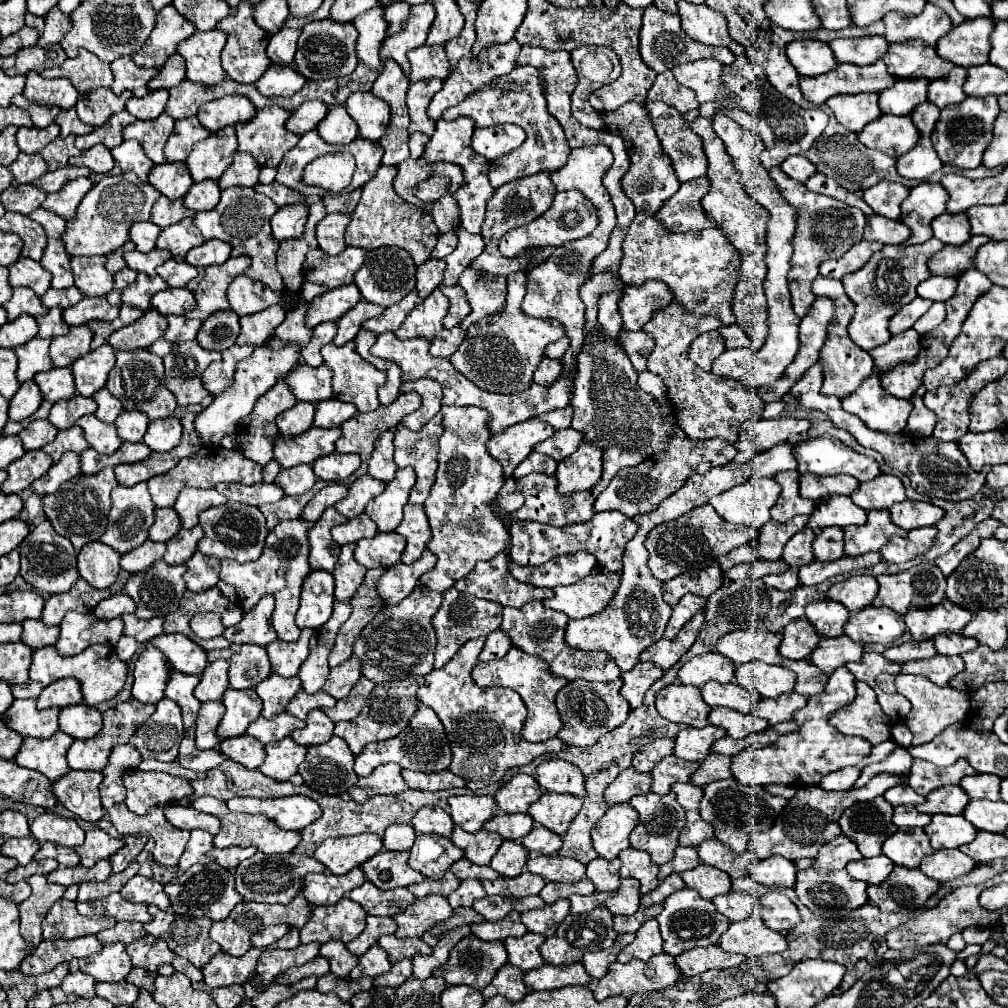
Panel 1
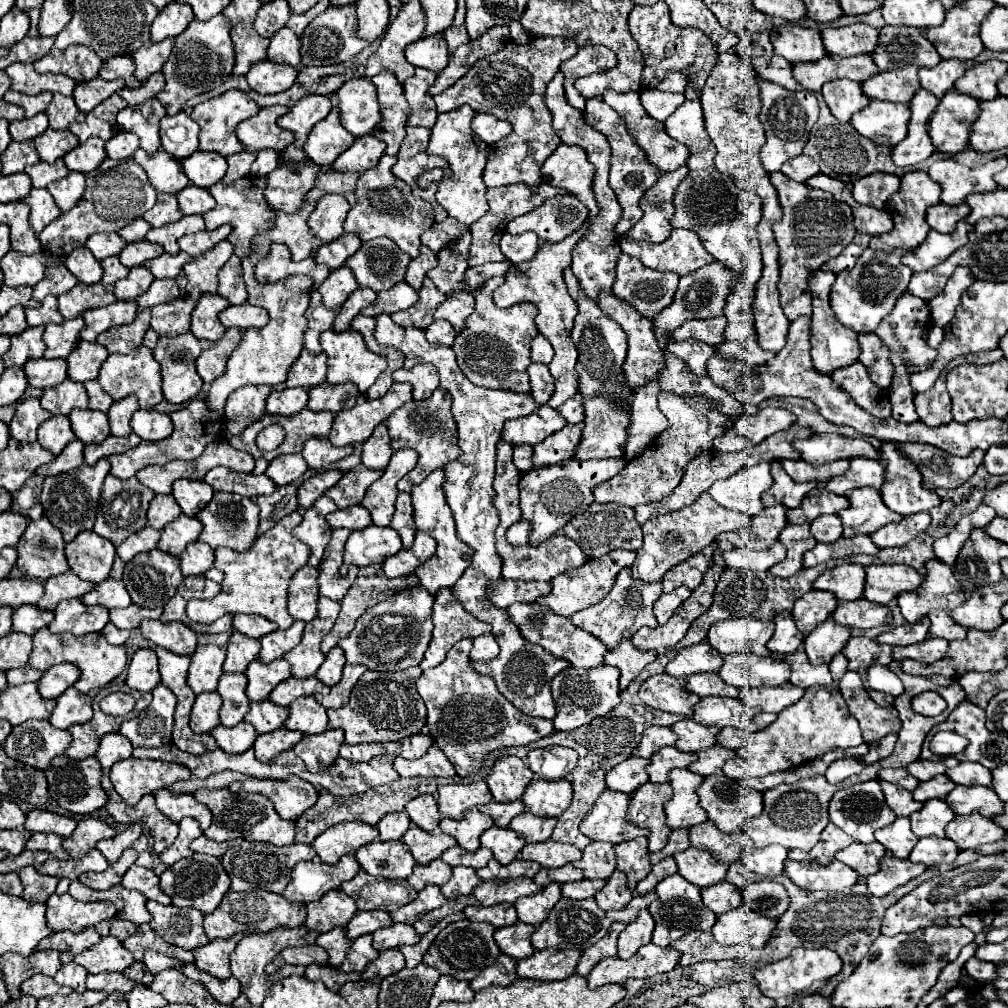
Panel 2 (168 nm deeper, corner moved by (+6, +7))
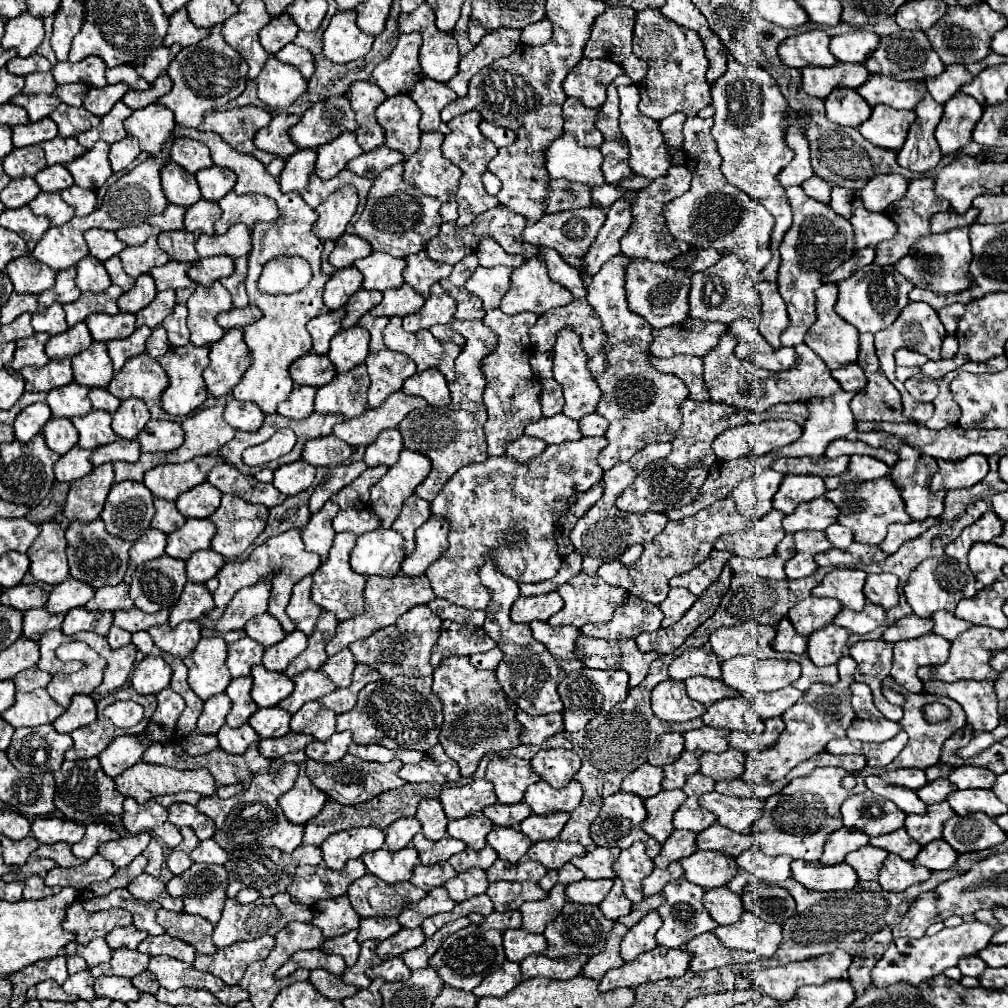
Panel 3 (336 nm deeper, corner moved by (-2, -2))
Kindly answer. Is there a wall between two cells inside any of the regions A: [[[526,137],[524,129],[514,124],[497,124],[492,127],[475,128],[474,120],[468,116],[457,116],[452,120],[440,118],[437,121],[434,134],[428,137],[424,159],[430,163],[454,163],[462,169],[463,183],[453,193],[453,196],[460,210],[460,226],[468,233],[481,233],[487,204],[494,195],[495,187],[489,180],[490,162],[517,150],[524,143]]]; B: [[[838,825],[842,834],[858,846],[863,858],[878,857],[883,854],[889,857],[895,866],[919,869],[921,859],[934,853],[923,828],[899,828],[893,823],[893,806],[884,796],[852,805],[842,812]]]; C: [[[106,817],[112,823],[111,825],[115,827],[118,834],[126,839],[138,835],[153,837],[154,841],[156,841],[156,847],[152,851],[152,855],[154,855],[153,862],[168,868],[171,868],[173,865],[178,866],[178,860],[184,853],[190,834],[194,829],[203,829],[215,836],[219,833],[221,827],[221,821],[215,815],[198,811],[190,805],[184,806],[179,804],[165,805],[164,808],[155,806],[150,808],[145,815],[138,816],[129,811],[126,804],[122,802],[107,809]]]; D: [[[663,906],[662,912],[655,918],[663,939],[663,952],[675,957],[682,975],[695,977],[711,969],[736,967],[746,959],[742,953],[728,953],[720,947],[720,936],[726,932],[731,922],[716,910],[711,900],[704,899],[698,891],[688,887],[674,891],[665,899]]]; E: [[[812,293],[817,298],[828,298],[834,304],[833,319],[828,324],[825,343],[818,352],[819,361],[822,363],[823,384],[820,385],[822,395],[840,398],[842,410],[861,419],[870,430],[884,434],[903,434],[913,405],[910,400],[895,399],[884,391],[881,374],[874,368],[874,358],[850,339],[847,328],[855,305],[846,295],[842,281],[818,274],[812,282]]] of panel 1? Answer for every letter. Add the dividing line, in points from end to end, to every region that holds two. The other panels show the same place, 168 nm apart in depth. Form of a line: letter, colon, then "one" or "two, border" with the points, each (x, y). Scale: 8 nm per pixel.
A: two, border (475, 128), (471, 136), (471, 146), (490, 161)
B: two, border (899, 828), (881, 845), (882, 853)
C: two, border (163, 808), (162, 812), (165, 818), (173, 826), (187, 829), (190, 832)
D: two, border (718, 944), (693, 946), (683, 950), (675, 957)
E: two, border (874, 371), (857, 387), (841, 399)

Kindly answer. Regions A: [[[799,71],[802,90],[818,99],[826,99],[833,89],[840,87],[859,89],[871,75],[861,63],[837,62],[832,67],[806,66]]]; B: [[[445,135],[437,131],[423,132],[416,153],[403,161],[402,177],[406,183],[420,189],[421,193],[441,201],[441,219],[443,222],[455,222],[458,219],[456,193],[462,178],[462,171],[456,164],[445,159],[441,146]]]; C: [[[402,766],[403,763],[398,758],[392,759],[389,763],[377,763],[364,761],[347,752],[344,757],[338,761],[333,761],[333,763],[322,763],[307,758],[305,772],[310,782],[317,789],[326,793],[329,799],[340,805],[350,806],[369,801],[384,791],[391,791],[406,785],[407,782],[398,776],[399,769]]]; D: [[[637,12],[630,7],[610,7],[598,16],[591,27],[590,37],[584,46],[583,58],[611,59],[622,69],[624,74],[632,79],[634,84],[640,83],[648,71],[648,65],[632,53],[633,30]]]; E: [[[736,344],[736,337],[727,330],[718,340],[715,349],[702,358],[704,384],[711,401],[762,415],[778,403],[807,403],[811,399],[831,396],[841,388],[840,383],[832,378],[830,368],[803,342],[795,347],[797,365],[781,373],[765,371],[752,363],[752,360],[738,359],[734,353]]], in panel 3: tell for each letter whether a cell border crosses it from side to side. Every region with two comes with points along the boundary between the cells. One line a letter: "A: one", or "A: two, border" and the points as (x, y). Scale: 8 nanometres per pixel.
A: one
B: one
C: one
D: one
E: one

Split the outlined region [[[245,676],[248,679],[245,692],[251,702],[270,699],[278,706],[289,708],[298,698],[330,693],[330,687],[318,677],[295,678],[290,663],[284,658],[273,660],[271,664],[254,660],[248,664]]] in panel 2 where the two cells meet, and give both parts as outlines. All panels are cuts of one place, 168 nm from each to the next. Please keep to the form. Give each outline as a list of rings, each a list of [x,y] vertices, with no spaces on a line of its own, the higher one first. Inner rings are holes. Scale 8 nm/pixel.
[[[284,658],[273,660],[271,664],[261,662],[260,659],[254,660],[248,664],[245,673],[248,679],[246,696],[251,702],[264,702],[269,699],[276,686],[292,675],[290,663]]]
[[[292,675],[272,690],[269,699],[278,706],[289,708],[292,702],[295,702],[298,698],[316,694],[327,695],[328,693],[330,693],[330,687],[322,683],[318,677],[312,676],[301,679]]]

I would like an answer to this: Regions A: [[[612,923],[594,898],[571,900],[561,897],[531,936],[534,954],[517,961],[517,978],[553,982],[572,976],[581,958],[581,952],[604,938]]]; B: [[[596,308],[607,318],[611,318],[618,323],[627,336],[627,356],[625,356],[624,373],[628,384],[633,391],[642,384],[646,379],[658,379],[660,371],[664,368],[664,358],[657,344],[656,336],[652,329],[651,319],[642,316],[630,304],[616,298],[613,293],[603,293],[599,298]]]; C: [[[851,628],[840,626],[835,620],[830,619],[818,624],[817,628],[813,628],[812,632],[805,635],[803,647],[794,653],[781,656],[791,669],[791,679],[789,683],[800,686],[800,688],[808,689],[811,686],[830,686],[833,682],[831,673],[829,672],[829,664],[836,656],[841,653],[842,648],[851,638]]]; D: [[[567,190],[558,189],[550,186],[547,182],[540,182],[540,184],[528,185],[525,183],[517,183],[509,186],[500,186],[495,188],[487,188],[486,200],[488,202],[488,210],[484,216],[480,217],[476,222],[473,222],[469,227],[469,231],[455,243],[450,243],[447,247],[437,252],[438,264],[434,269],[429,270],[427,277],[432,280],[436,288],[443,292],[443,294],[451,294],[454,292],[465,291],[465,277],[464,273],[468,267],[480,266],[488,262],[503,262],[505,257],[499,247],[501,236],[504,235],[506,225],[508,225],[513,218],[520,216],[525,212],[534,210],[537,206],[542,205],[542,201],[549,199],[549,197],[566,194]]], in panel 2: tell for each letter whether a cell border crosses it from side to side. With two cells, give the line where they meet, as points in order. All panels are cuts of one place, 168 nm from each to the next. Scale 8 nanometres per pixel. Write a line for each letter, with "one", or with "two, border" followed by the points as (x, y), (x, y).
A: two, border (535, 950), (574, 948), (580, 952)
B: one
C: two, border (802, 647), (804, 654), (813, 664), (826, 663), (828, 665)
D: two, border (469, 230), (471, 238), (466, 258), (469, 266)

